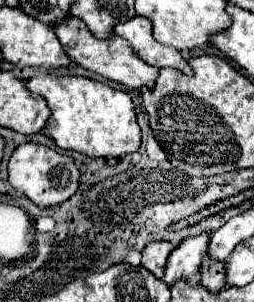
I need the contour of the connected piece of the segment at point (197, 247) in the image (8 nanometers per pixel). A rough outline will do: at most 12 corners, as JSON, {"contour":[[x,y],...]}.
{"contour":[[211,232],[187,236],[171,254],[165,284],[197,284]]}

